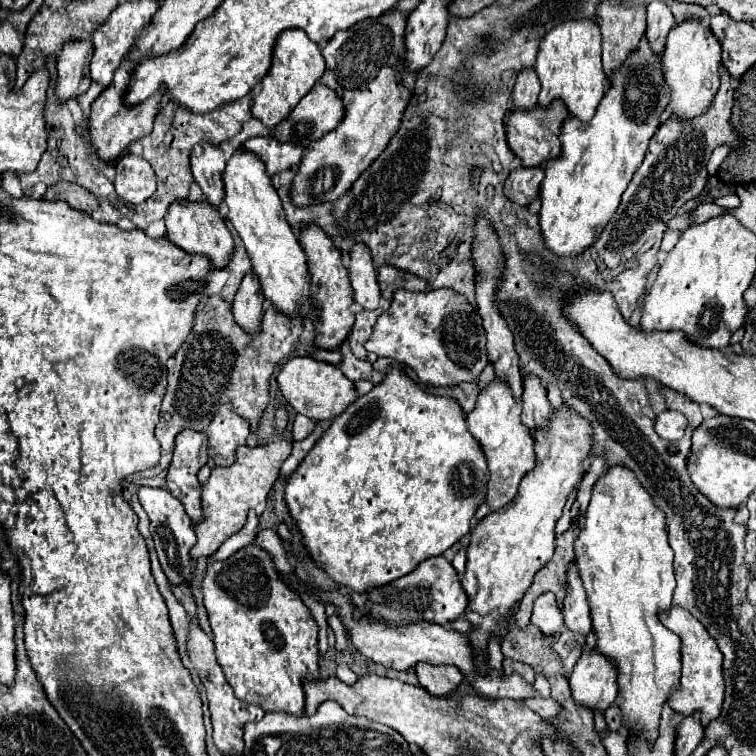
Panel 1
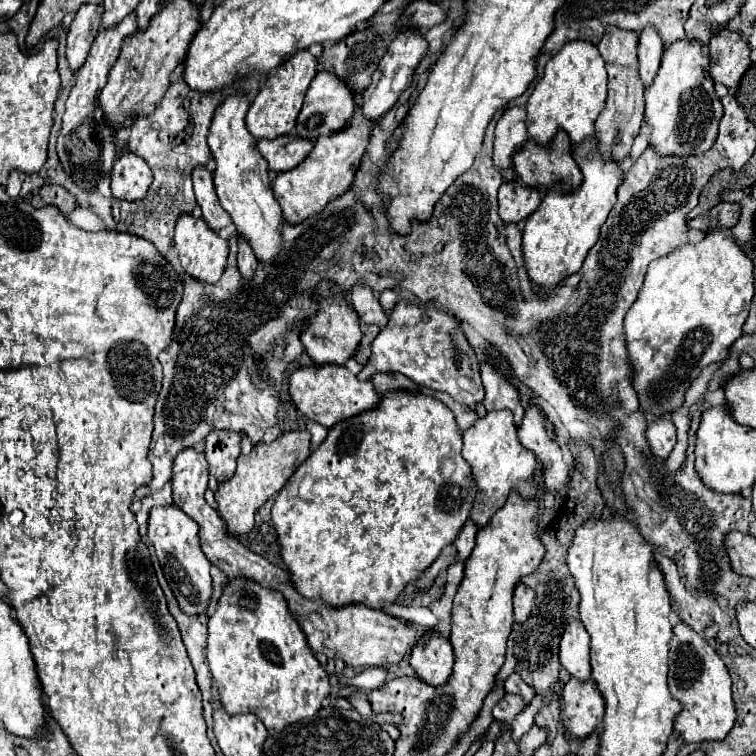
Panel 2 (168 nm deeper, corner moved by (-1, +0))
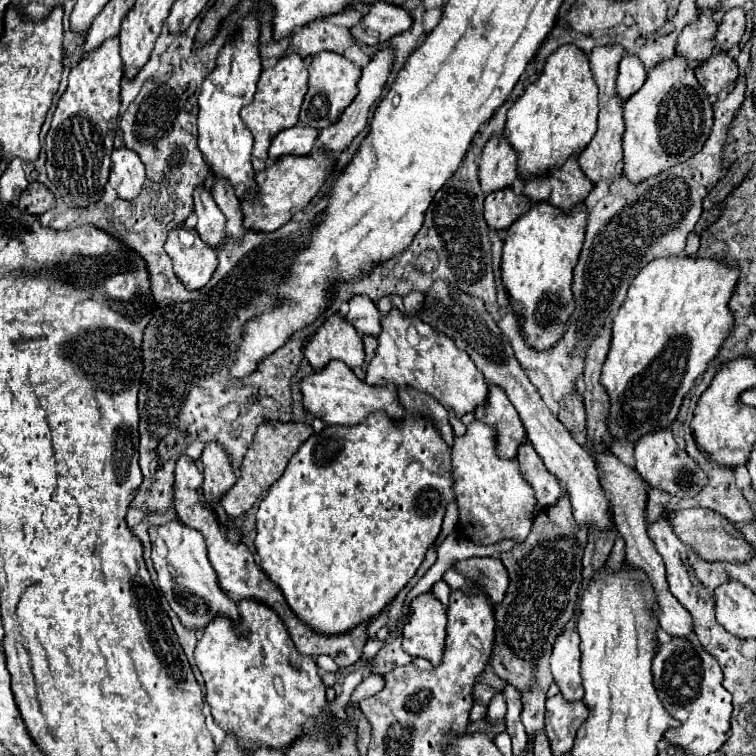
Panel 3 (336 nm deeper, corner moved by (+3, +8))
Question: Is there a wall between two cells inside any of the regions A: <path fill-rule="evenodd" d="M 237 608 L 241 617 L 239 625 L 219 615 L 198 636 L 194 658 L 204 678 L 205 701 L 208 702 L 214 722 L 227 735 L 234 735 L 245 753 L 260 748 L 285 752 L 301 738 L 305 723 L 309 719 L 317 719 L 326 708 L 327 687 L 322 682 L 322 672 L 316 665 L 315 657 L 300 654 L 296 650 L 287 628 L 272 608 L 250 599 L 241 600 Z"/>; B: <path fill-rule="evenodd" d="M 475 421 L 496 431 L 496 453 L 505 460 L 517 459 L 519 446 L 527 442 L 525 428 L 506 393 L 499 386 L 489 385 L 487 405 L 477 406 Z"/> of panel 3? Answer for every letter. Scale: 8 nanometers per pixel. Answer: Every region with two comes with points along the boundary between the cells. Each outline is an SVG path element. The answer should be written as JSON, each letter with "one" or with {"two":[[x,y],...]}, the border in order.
{"A":"one","B":"one"}

